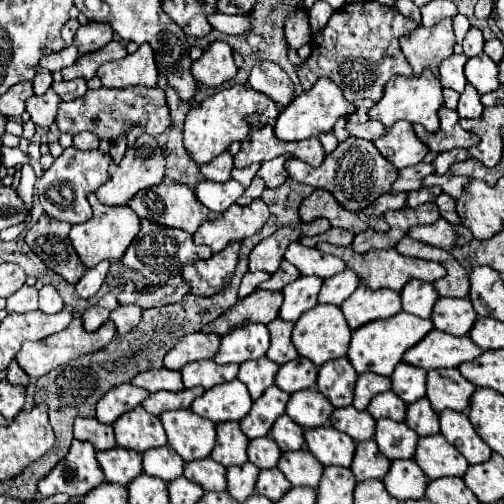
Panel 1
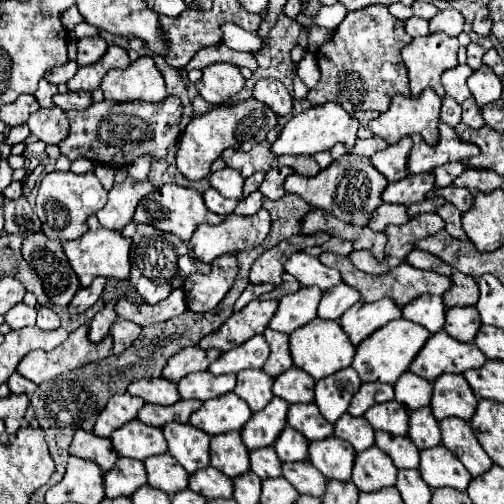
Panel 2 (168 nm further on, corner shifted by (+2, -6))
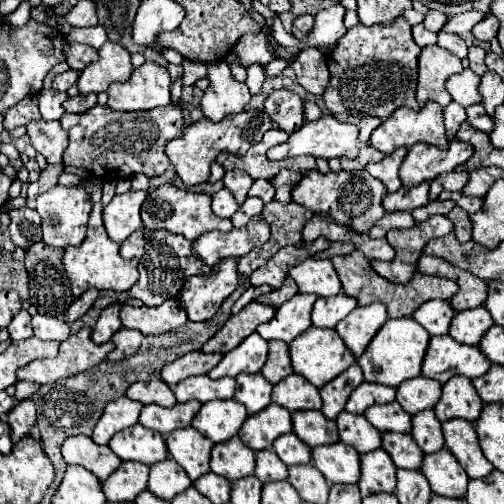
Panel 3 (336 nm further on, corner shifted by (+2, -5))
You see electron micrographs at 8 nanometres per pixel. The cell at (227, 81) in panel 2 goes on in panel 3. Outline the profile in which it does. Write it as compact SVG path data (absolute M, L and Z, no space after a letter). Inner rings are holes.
M210 62L208 64L208 88L204 90L200 108L206 118L212 122L220 122L224 116L232 112L242 112L250 100L248 86L244 82L234 80L230 66L226 62Z

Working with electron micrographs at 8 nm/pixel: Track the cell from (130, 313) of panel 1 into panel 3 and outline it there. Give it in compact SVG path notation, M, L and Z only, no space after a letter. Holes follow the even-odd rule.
M122 328L112 336L112 342L116 344L116 348L108 354L108 360L112 360L112 362L124 360L124 358L136 354L136 350L140 348L140 342L142 342L142 334L140 334L140 330Z

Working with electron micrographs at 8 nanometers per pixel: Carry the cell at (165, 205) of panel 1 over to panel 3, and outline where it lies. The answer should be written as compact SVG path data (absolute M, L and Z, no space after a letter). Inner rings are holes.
M162 184L160 188L156 188L154 192L150 192L146 196L146 200L142 204L142 222L150 230L164 228L168 232L182 234L188 240L196 240L200 234L210 232L210 230L228 232L232 228L232 222L226 218L216 218L216 214L212 214L210 202L212 202L212 198L208 194L188 192L188 190L176 188L174 184Z

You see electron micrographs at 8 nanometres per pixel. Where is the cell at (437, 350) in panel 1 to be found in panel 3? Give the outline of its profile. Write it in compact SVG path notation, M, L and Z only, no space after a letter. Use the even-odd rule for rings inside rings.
M432 336L424 362L422 374L446 384L452 376L462 374L466 378L478 378L490 368L490 360L480 352L478 346L456 342L452 336Z

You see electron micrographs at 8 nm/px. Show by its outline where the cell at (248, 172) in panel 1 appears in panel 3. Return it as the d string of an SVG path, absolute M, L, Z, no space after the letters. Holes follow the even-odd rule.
M264 178L254 180L248 196L258 196L258 198L262 198L264 204L268 204L270 200L274 200L274 186L270 184L270 180L264 180Z

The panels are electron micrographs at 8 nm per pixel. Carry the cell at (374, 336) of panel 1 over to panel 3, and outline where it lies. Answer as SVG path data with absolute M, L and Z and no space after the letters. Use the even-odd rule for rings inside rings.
M414 318L388 320L380 328L380 334L372 338L372 342L368 344L368 350L364 350L364 354L356 360L364 372L364 380L396 388L404 380L416 378L420 374L420 366L422 366L428 340L430 340L430 334Z

